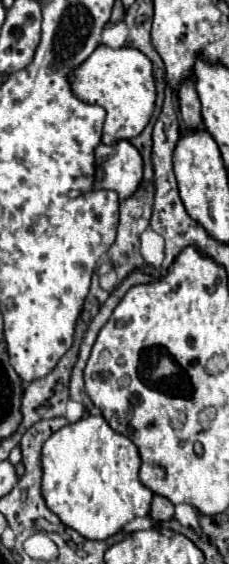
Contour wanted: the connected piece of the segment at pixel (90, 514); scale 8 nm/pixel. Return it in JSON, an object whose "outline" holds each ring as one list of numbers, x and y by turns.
{"outline":[[89,415,55,431,43,445,41,493,47,507,85,539,103,541,135,517,147,517,153,491,139,481,141,457,133,441,111,431,101,415]]}

